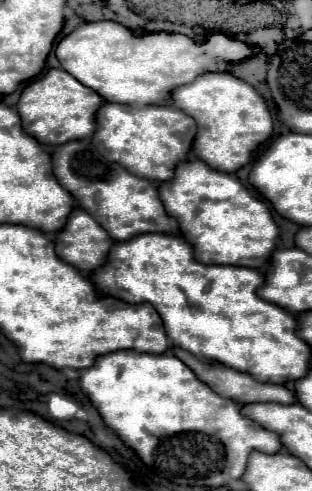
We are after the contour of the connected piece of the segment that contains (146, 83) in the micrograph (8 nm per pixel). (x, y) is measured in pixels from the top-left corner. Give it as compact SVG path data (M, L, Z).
M116 21L82 23L56 45L56 57L64 71L96 91L104 101L128 101L128 105L166 103L174 87L192 83L204 71L224 69L224 63L242 61L258 51L258 47L248 47L224 33L212 33L206 43L194 43L186 35L172 33L136 37Z

